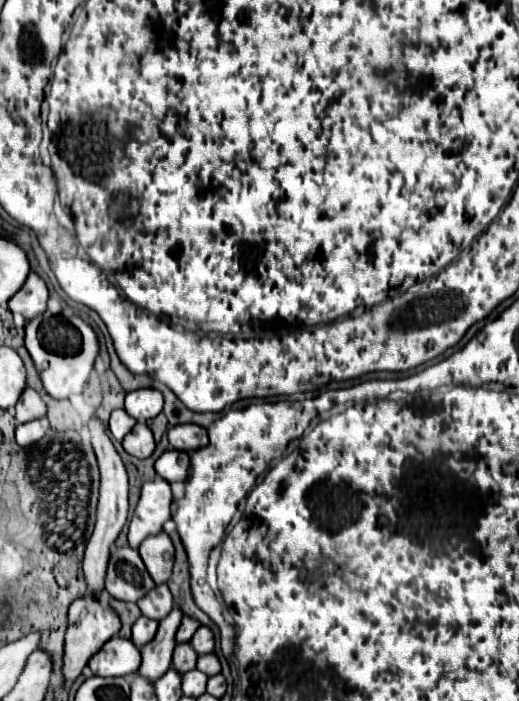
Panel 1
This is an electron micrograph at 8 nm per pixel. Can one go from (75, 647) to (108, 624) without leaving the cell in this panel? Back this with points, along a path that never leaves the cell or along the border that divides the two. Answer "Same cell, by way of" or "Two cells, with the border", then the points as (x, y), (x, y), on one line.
Same cell, by way of (102, 623)

